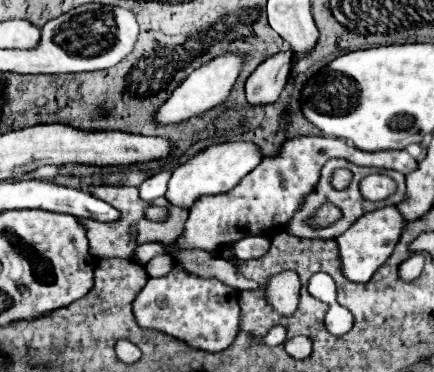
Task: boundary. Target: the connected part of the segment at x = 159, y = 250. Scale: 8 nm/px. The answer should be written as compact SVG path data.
M142 244L136 250L136 258L138 258L140 264L146 264L150 258L154 258L158 254L164 254L164 252L166 252L166 248L160 246L160 244Z

